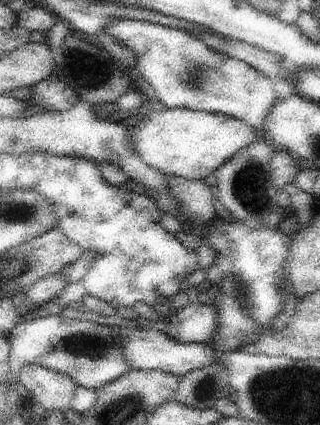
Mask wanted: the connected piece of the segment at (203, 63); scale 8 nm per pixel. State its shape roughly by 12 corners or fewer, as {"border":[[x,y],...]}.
{"border":[[141,19],[105,31],[169,108],[262,130],[272,80],[187,31]]}

